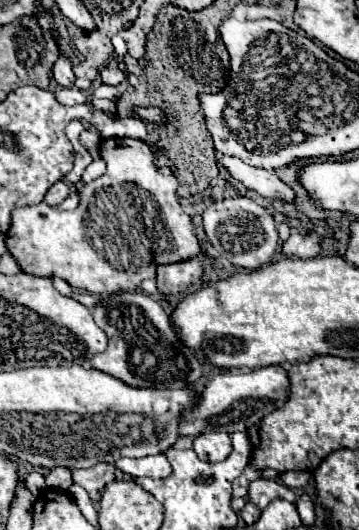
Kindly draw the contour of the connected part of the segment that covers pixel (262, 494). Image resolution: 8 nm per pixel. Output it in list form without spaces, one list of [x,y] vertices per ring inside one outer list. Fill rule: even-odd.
[[[254,480],[248,488],[248,496],[246,500],[256,504],[258,508],[266,508],[274,498],[282,498],[282,500],[288,500],[288,502],[296,502],[296,494],[292,488],[286,488],[284,484],[278,484],[276,480]]]

